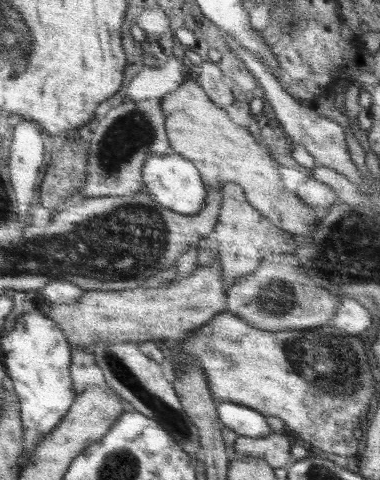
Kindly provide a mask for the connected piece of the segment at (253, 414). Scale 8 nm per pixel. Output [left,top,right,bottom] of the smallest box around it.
[217,402,274,438]

